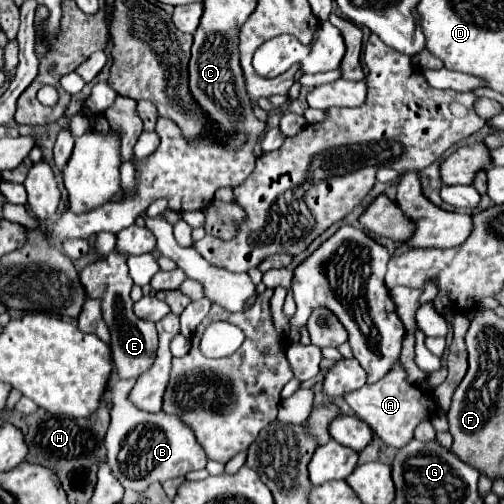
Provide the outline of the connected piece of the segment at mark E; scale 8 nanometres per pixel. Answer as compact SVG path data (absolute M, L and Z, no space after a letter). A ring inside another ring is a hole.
M132 224L130 228L124 228L116 234L116 248L108 256L98 258L96 262L82 268L78 274L88 298L98 298L102 302L102 318L106 320L110 336L112 336L110 348L112 348L112 356L114 356L116 374L120 378L138 378L142 372L146 372L152 366L152 362L156 358L156 348L158 348L156 326L154 326L154 322L136 318L136 314L132 310L134 302L130 298L132 278L130 278L128 266L126 266L128 256L144 254L146 250L152 250L154 246L156 246L154 234L148 228Z

